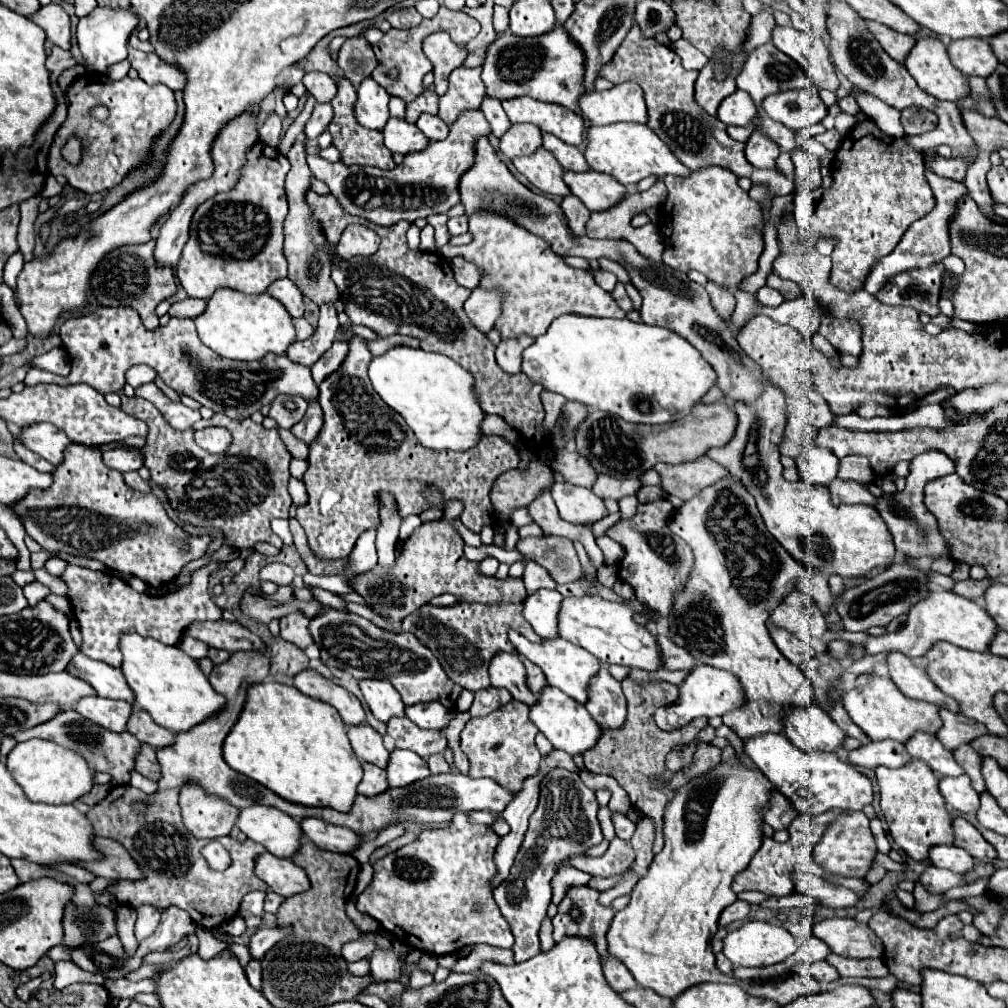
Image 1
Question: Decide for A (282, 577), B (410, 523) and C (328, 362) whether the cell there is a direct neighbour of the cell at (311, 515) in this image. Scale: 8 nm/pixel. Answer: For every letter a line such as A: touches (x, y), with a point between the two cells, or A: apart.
A: apart
B: touches (410, 515)
C: touches (337, 367)

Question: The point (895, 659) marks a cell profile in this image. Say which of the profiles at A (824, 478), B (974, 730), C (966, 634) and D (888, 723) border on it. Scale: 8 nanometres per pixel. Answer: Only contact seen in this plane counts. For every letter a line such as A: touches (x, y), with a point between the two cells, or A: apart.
A: apart
B: touches (949, 710)
C: touches (904, 654)
D: touches (911, 697)

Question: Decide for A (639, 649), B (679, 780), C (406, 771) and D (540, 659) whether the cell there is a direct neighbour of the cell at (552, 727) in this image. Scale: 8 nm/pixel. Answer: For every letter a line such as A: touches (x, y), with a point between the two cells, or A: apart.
A: apart
B: touches (596, 740)
C: apart
D: touches (566, 693)

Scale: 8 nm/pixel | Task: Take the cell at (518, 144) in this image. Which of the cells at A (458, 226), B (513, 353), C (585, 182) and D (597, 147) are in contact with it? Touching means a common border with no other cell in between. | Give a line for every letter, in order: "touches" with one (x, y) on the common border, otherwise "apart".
A: apart
B: apart
C: apart
D: apart

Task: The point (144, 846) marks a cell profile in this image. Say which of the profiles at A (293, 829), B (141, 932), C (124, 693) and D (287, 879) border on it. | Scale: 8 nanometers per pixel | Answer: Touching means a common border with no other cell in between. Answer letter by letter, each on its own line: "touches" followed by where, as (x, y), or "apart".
A: touches (256, 843)
B: touches (149, 905)
C: apart
D: touches (257, 875)

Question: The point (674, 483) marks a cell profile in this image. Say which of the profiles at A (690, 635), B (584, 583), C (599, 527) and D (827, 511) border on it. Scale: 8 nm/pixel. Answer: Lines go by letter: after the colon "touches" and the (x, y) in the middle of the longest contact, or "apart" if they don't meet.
A: touches (706, 486)
B: apart
C: apart
D: touches (717, 462)

